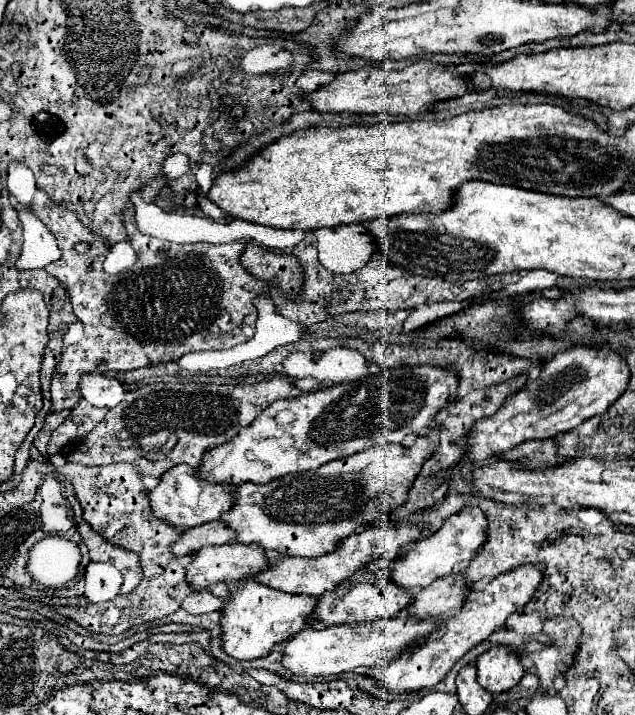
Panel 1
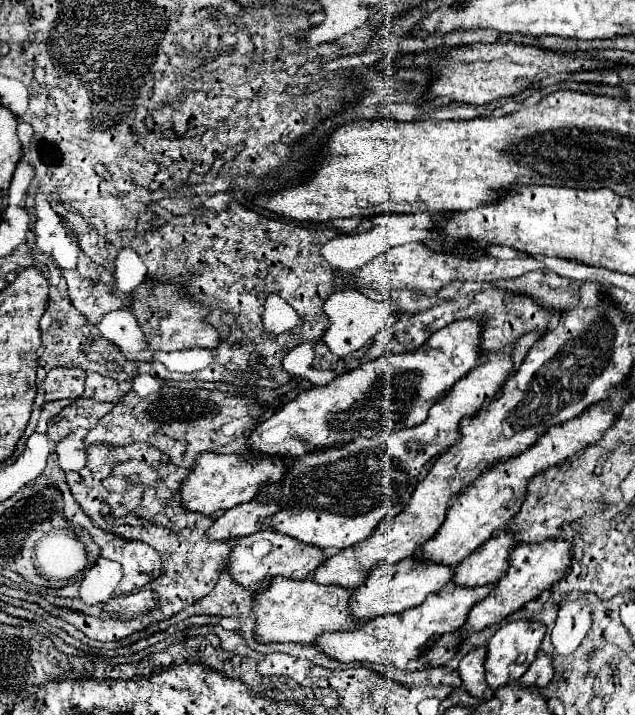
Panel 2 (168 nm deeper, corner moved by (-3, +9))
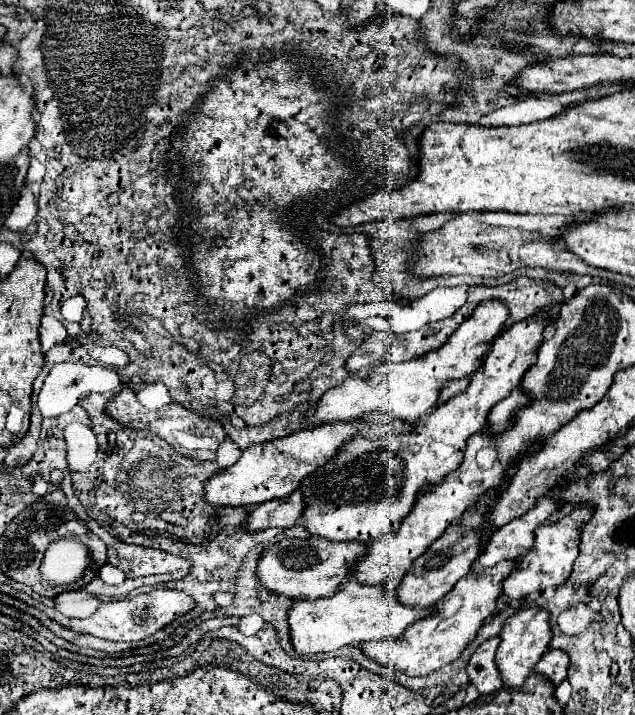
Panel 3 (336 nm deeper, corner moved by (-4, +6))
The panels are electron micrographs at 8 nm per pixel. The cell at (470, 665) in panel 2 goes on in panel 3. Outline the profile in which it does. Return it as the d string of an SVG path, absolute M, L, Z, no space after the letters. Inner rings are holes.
M500 637L484 641L474 651L474 655L470 657L470 661L466 665L468 679L480 691L480 695L492 695L502 687L502 679L496 669L496 663L494 663L494 653L496 653L498 643L500 643Z

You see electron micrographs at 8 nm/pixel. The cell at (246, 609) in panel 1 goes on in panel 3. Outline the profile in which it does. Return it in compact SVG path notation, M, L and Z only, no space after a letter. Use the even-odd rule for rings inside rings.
M352 577L338 585L332 597L324 599L294 599L288 611L290 643L302 655L316 655L340 649L344 645L356 645L362 641L396 639L408 625L426 617L432 609L408 609L392 595L392 585L360 585Z

